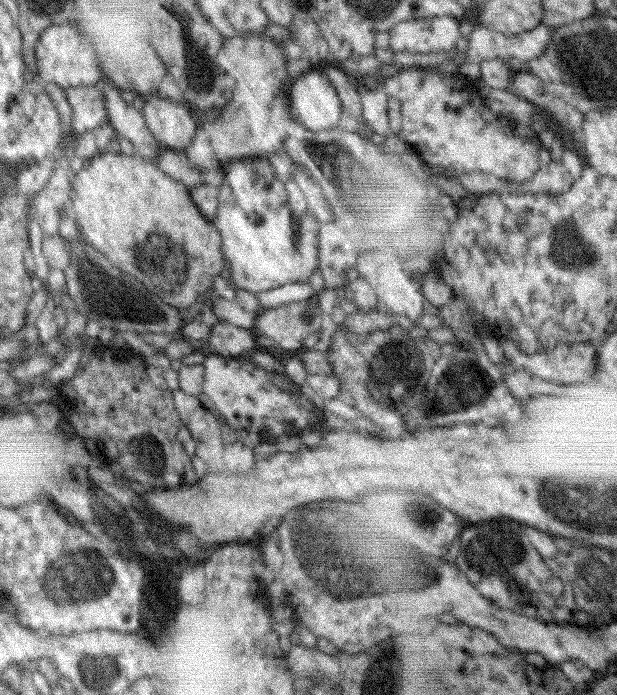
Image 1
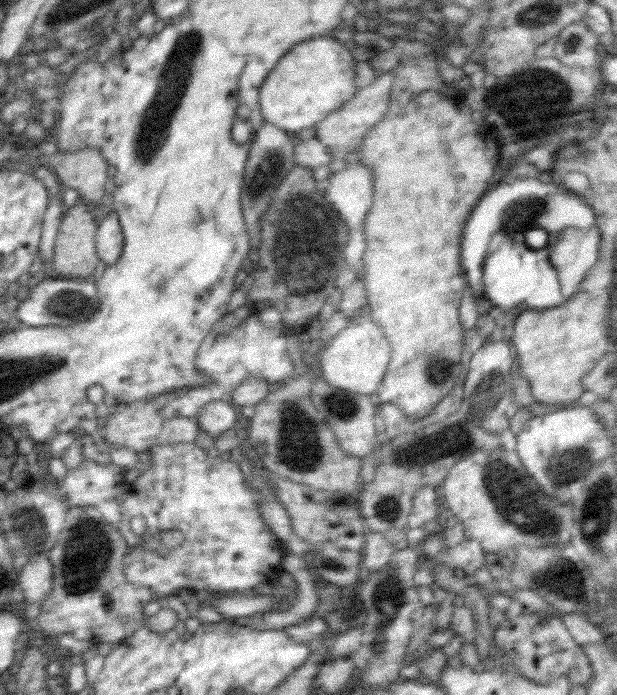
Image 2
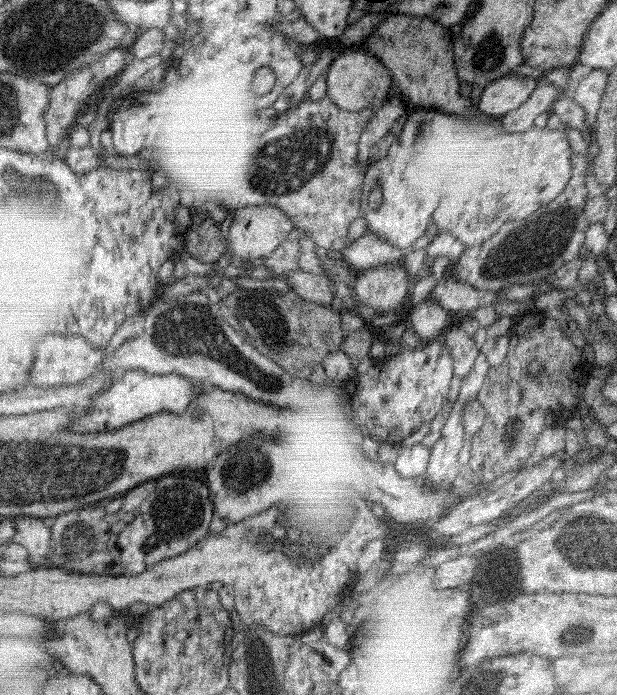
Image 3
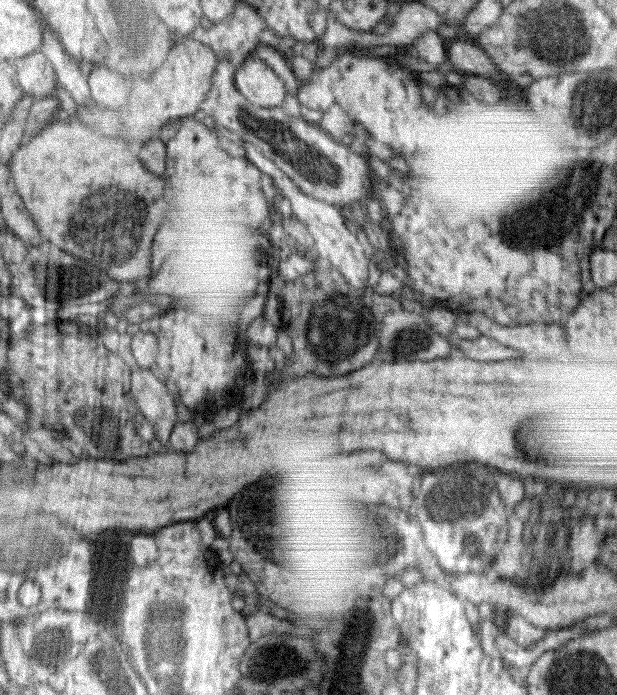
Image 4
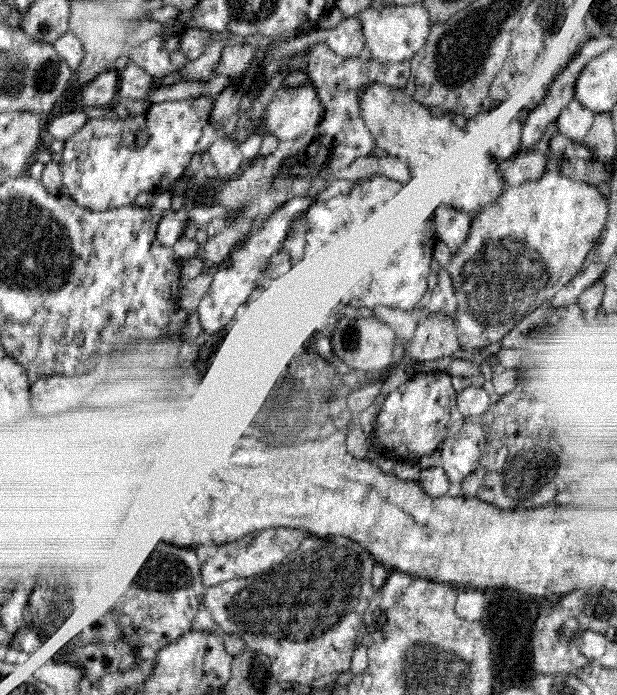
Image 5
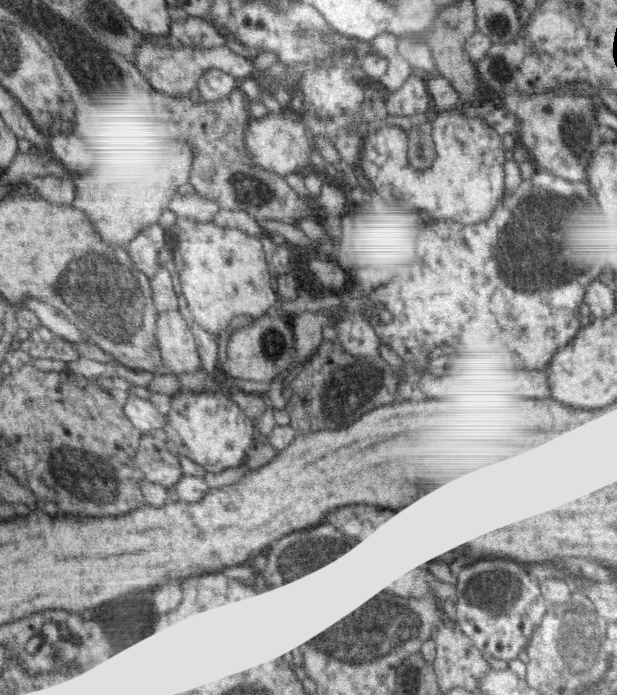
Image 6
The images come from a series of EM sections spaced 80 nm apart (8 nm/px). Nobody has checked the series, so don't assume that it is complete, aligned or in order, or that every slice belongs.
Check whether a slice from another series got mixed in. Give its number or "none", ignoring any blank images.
2

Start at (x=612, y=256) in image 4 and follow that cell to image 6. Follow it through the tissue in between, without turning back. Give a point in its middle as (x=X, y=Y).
(x=599, y=296)

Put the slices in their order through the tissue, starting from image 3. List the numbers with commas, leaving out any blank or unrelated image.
3, 1, 4, 5, 6

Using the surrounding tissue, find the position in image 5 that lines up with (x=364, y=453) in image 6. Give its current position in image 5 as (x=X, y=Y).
(x=266, y=477)

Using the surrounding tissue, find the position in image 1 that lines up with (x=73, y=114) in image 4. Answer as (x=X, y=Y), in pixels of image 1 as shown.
(x=121, y=144)

